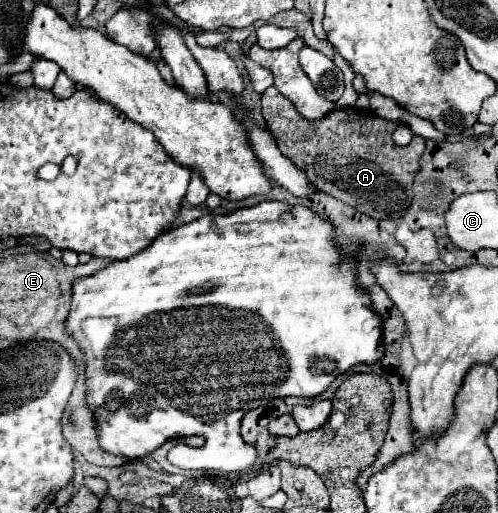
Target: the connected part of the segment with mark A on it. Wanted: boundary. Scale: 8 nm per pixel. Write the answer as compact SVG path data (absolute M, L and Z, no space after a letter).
M275 87L263 93L263 117L283 155L297 163L319 191L375 219L395 219L407 211L411 203L409 187L419 173L419 161L425 153L421 135L413 135L405 147L395 145L393 133L399 123L377 117L371 111L363 113L357 107L335 109L323 119L309 121Z

